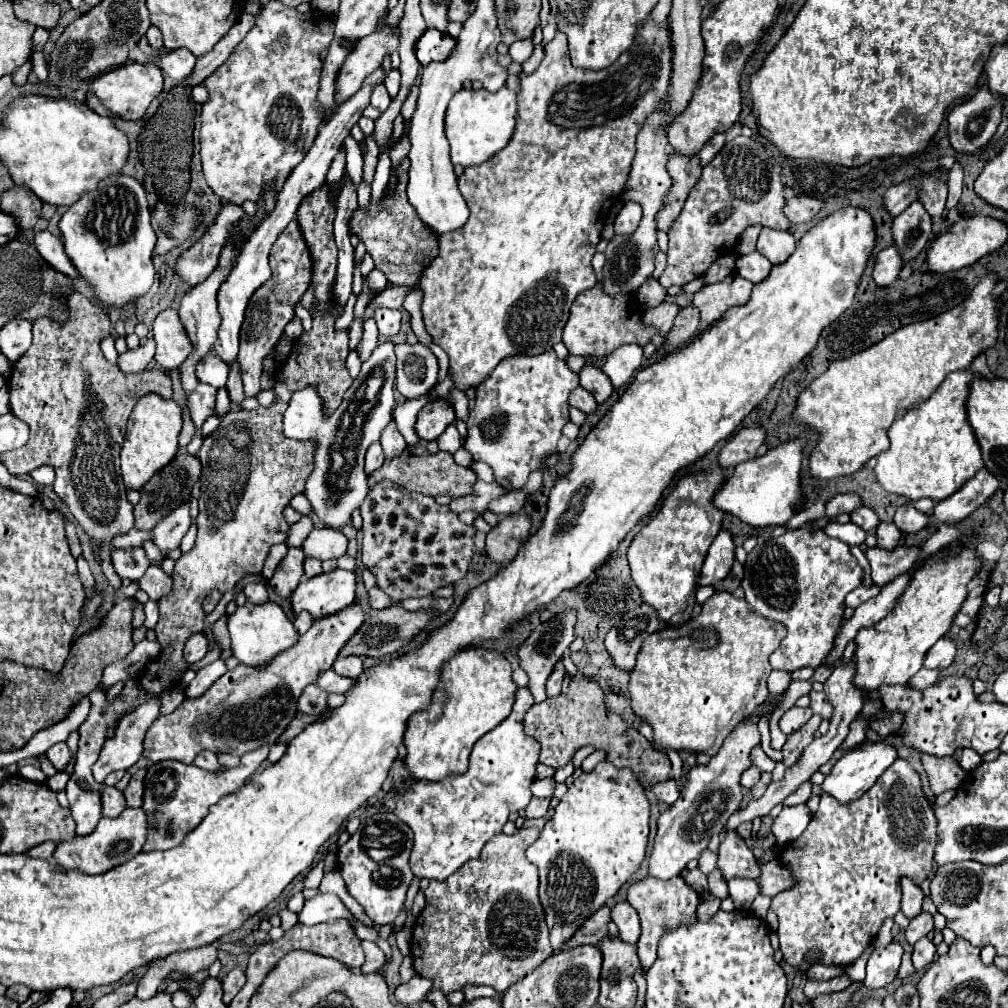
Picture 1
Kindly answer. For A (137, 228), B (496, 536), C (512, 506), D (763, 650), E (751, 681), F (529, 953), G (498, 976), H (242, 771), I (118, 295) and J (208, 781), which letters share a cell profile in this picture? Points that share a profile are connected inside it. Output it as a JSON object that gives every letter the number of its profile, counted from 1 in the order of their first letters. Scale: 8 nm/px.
{"A":1,"B":2,"C":3,"D":4,"E":4,"F":5,"G":5,"H":6,"I":1,"J":6}

